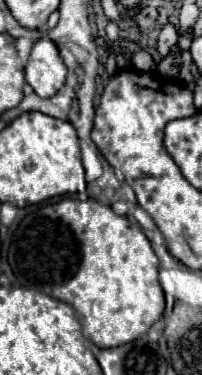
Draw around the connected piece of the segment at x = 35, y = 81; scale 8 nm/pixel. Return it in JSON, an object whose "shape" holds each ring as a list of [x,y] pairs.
{"shape":[[[42,36],[34,42],[26,64],[26,82],[40,98],[50,98],[66,80],[66,66],[58,56],[58,46]]]}

